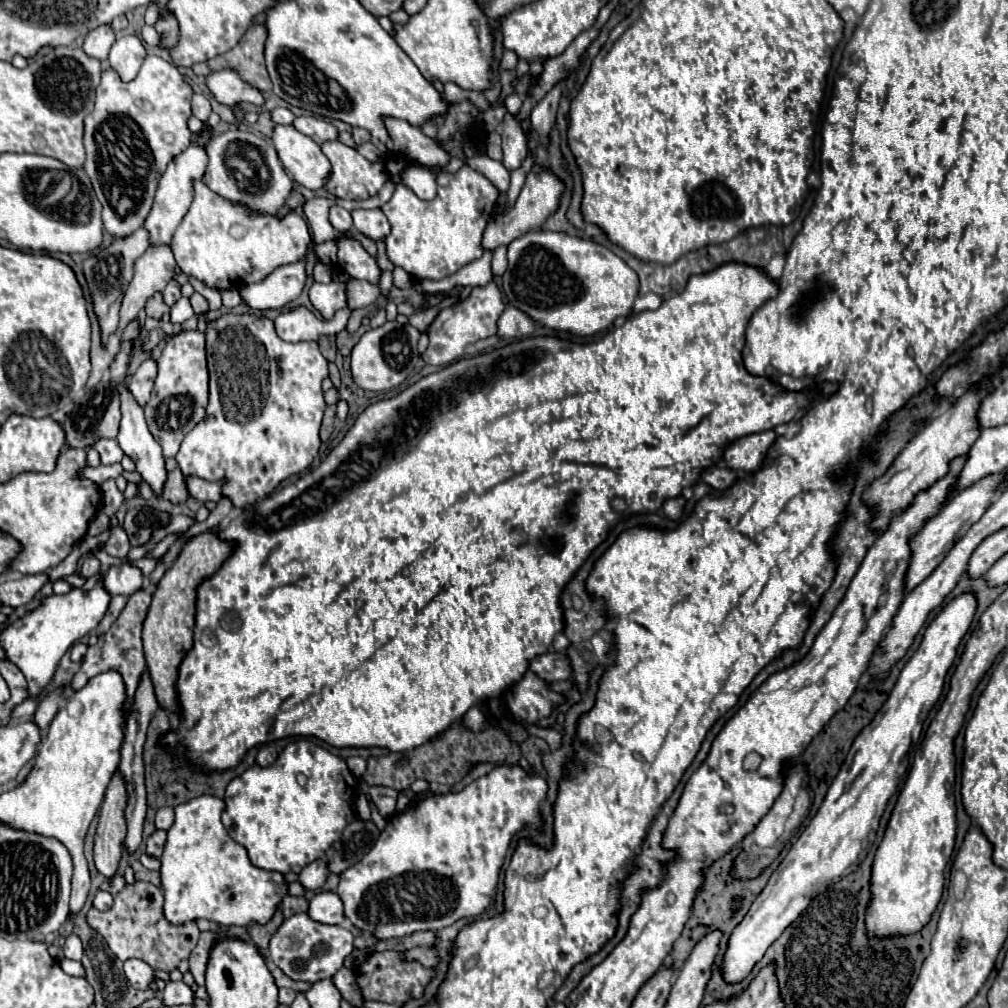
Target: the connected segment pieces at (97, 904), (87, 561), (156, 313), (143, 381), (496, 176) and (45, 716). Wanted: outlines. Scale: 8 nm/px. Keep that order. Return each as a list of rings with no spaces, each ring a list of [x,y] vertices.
[[[97,891],[95,899],[93,899],[93,907],[99,911],[107,911],[113,905],[113,897],[107,891]]]
[[[95,555],[85,557],[85,559],[83,559],[83,565],[81,565],[81,575],[89,579],[89,577],[93,577],[97,571],[99,571],[99,559],[97,559]]]
[[[155,293],[155,295],[147,301],[147,305],[145,305],[145,313],[147,313],[149,317],[157,319],[157,321],[161,321],[163,313],[167,313],[167,311],[169,311],[169,307],[163,303],[161,293]]]
[[[147,359],[141,363],[137,373],[129,379],[129,391],[137,405],[141,405],[141,407],[147,405],[153,383],[155,383],[155,375],[157,375],[157,363],[153,359]]]
[[[475,155],[467,159],[467,165],[479,173],[483,173],[501,193],[509,191],[509,171],[503,167],[501,161],[493,161],[487,155]]]
[[[63,689],[49,693],[49,695],[39,703],[33,721],[35,721],[41,729],[45,729],[45,727],[51,723],[51,719],[53,719],[55,713],[57,713],[57,703],[59,703],[61,699],[63,699]]]

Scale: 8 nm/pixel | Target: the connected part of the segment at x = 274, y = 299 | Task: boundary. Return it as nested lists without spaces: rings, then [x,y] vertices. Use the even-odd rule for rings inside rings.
[[[305,261],[281,265],[269,273],[263,281],[245,285],[239,289],[241,301],[251,309],[281,309],[293,299],[297,299],[305,287]]]

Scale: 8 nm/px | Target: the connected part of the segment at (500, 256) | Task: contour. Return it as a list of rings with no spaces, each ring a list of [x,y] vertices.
[[[501,245],[499,249],[495,249],[495,253],[493,253],[493,275],[501,275],[507,269],[507,257],[505,257],[505,253],[507,253],[505,245]]]

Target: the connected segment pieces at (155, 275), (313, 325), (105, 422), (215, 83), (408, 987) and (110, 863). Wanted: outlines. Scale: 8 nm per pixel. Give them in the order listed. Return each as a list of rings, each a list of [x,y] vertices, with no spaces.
[[[149,247],[139,261],[135,261],[135,275],[125,291],[123,305],[119,311],[117,337],[123,335],[123,329],[139,315],[145,301],[155,293],[163,291],[169,279],[175,275],[175,259],[169,247]]]
[[[297,307],[289,313],[281,313],[275,319],[275,331],[283,341],[315,341],[319,335],[335,335],[347,327],[351,317],[351,309],[341,309],[335,313],[331,321],[323,321],[315,317],[309,309]]]
[[[101,383],[91,393],[83,395],[83,399],[71,409],[71,413],[63,423],[63,429],[67,433],[67,445],[73,449],[87,449],[87,447],[93,447],[95,441],[103,437],[115,439],[119,433],[119,421],[121,421],[119,405],[121,405],[119,391],[107,383]]]
[[[219,69],[211,71],[205,77],[205,83],[215,97],[217,103],[235,107],[235,105],[255,105],[261,107],[265,103],[265,97],[259,89],[255,89],[249,81],[243,81],[235,69]]]
[[[383,951],[383,953],[369,955],[365,959],[365,963],[359,965],[359,969],[357,969],[357,983],[359,983],[361,991],[363,991],[363,999],[403,1005],[411,997],[421,997],[425,985],[429,983],[429,979],[433,975],[435,975],[433,969],[425,969],[419,963],[401,961],[399,953],[395,953],[395,951]]]
[[[119,771],[111,777],[103,805],[99,809],[97,819],[97,831],[95,831],[95,843],[93,843],[93,859],[97,871],[107,877],[109,881],[115,877],[123,853],[123,841],[127,837],[127,809],[129,793],[127,783]]]

